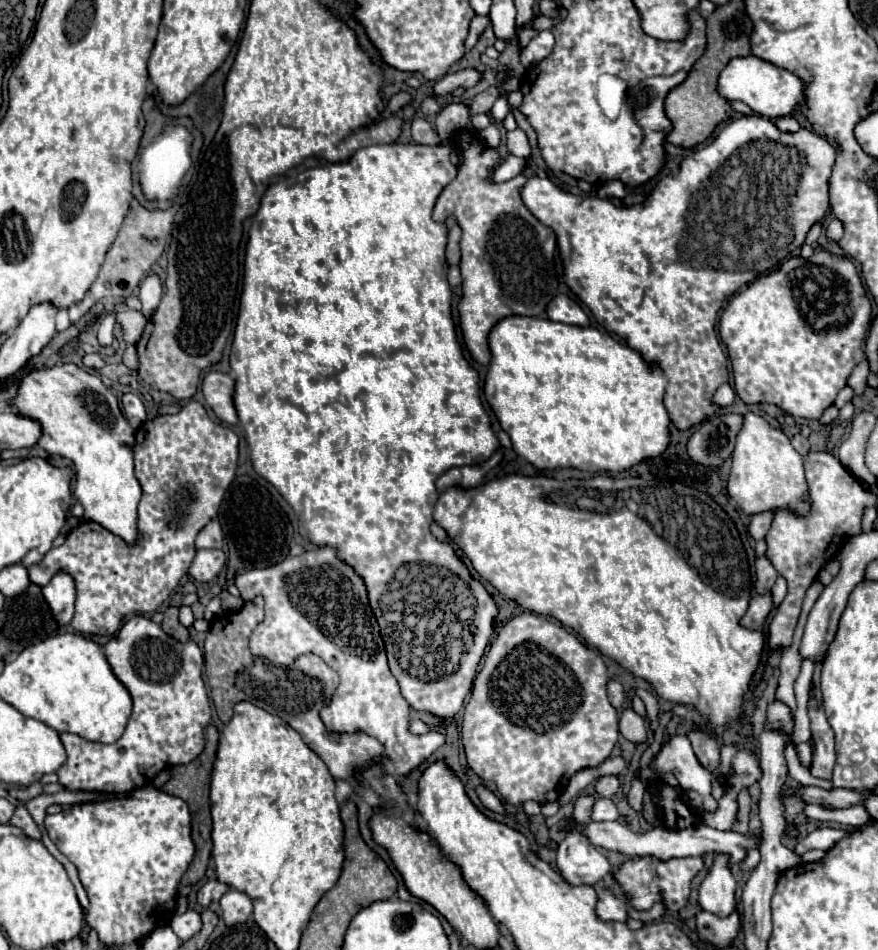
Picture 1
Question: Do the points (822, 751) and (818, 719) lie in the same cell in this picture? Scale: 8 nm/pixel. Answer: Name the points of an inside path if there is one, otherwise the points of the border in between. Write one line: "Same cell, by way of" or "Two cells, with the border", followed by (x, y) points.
Same cell, by way of (818, 735)

